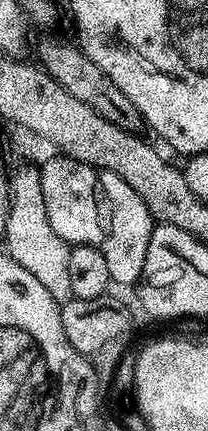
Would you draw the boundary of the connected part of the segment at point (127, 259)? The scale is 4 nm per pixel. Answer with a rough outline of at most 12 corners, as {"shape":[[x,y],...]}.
{"shape":[[54,154],[48,222],[104,254],[115,285],[142,279],[156,223],[124,178]]}

